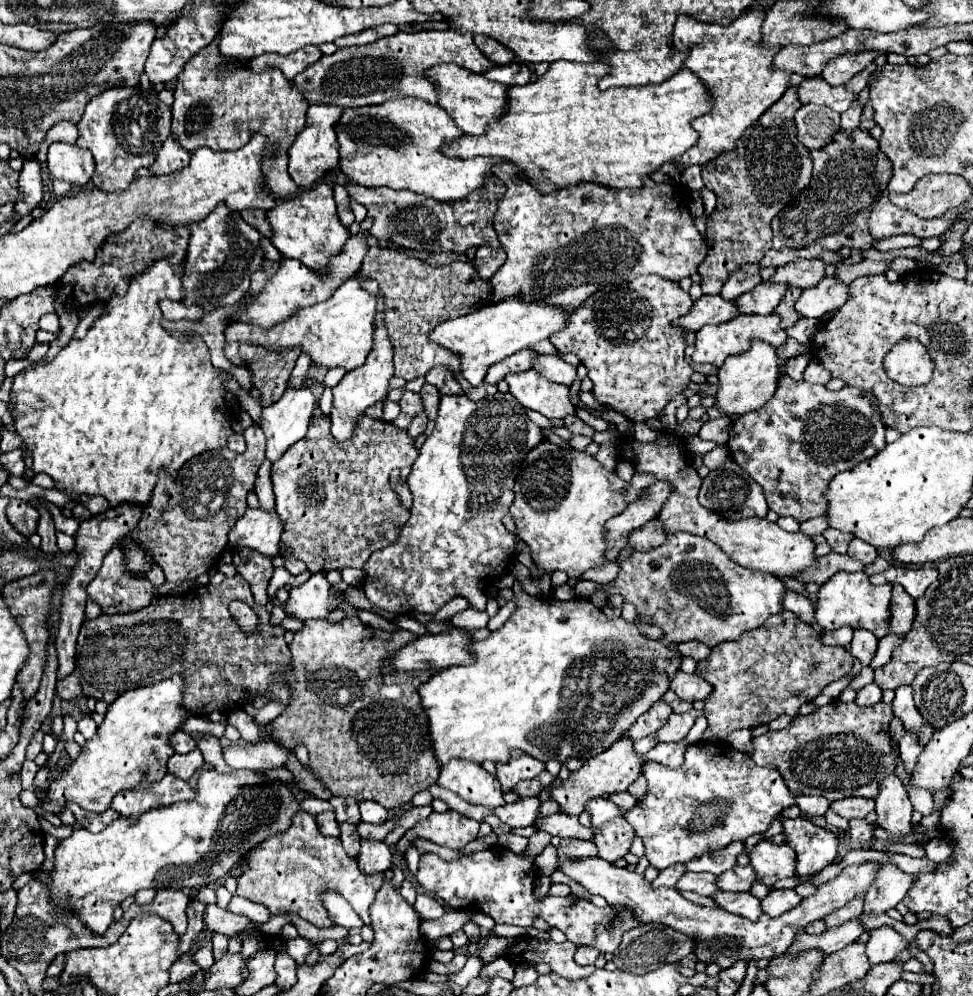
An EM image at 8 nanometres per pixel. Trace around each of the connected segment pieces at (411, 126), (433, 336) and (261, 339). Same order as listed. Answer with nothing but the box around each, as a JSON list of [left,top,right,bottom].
[[334,98,502,202],[428,300,568,386],[224,278,376,370]]

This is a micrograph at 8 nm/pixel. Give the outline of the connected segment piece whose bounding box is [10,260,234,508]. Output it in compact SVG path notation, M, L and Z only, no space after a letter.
M168 260L154 262L146 272L132 278L130 288L124 296L112 296L112 300L106 304L108 312L100 320L94 322L94 326L88 330L86 338L82 338L82 340L72 338L68 342L68 346L64 346L52 362L48 362L44 366L32 366L32 368L28 368L26 372L20 372L14 378L14 386L12 386L14 406L10 408L10 412L16 418L16 430L22 438L22 442L24 442L24 446L32 454L32 472L34 474L46 472L54 480L54 488L66 492L74 502L78 502L80 496L86 494L86 496L106 498L110 508L120 506L120 504L142 504L142 506L146 506L150 502L158 470L164 470L168 476L176 478L178 470L184 466L184 462L188 462L192 456L198 456L206 450L226 446L226 438L230 434L234 434L232 428L230 428L230 420L224 414L224 394L226 394L226 390L222 386L222 380L230 374L222 372L222 370L216 370L210 364L210 352L208 352L208 346L204 344L202 338L196 338L196 334L190 334L190 342L180 344L176 338L172 338L160 326L162 312L158 308L158 302L162 298L170 298L170 300L180 300L182 298L182 270L184 270L184 264L172 266L172 264L168 264Z

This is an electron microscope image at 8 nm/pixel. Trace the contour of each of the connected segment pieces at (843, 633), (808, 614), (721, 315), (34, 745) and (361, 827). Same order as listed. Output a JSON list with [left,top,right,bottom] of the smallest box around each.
[[820,626,852,646],[782,590,814,624],[674,296,738,332],[26,730,44,760],[358,822,394,840]]

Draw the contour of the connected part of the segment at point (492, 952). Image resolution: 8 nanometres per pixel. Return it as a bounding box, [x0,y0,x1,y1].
[478,936,596,980]

